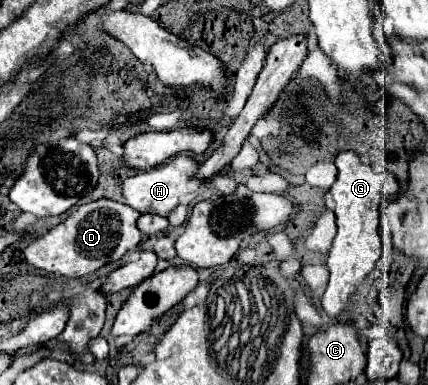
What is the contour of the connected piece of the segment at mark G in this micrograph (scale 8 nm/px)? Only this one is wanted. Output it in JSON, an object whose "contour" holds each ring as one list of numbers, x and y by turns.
{"contour":[[352,150,338,152,336,156,338,180,330,188,330,196,334,202,338,234,330,248,326,266,330,270,330,282,322,296,322,308,330,318,340,318,358,292,360,284,368,278,368,274,376,268,376,262,382,256,380,242,380,204,386,196,392,196,400,190,400,184,392,172,376,174,372,166,360,162,360,156]]}

